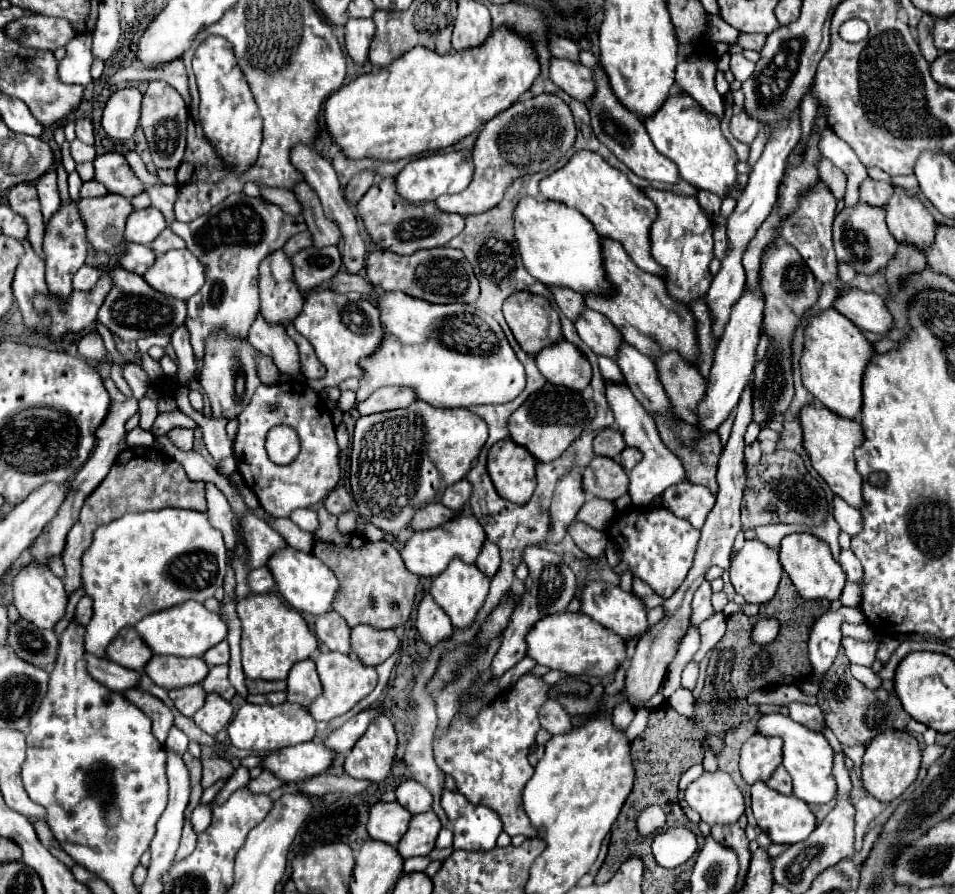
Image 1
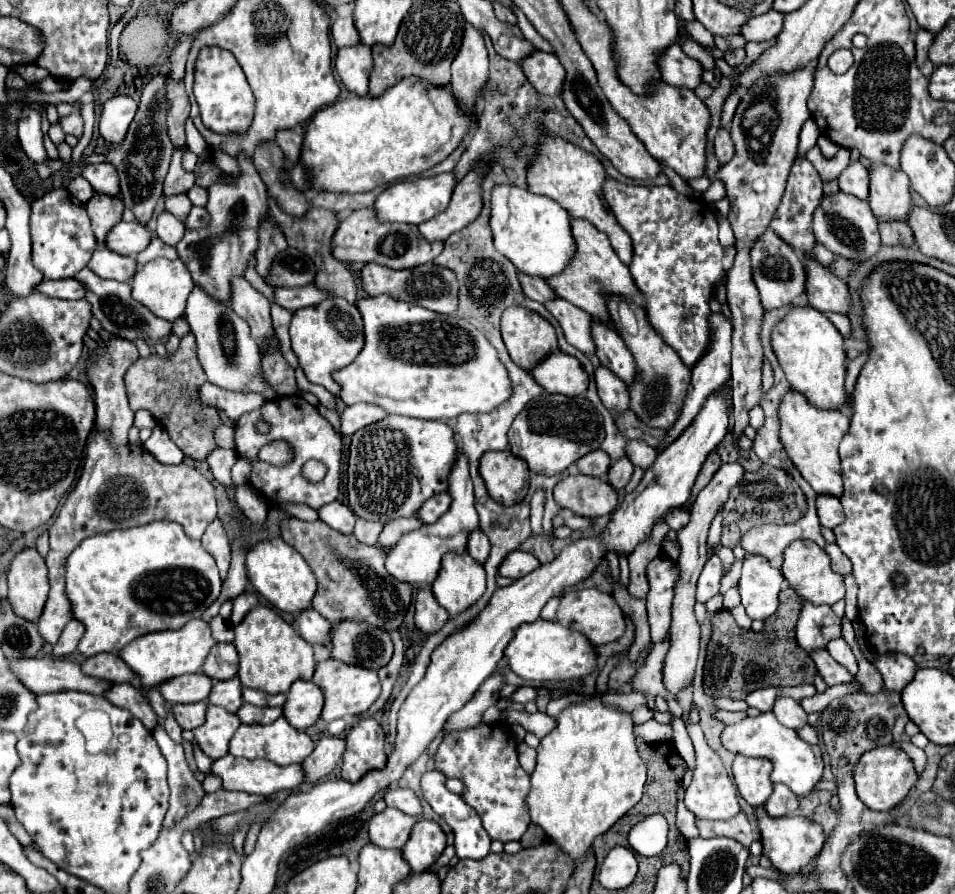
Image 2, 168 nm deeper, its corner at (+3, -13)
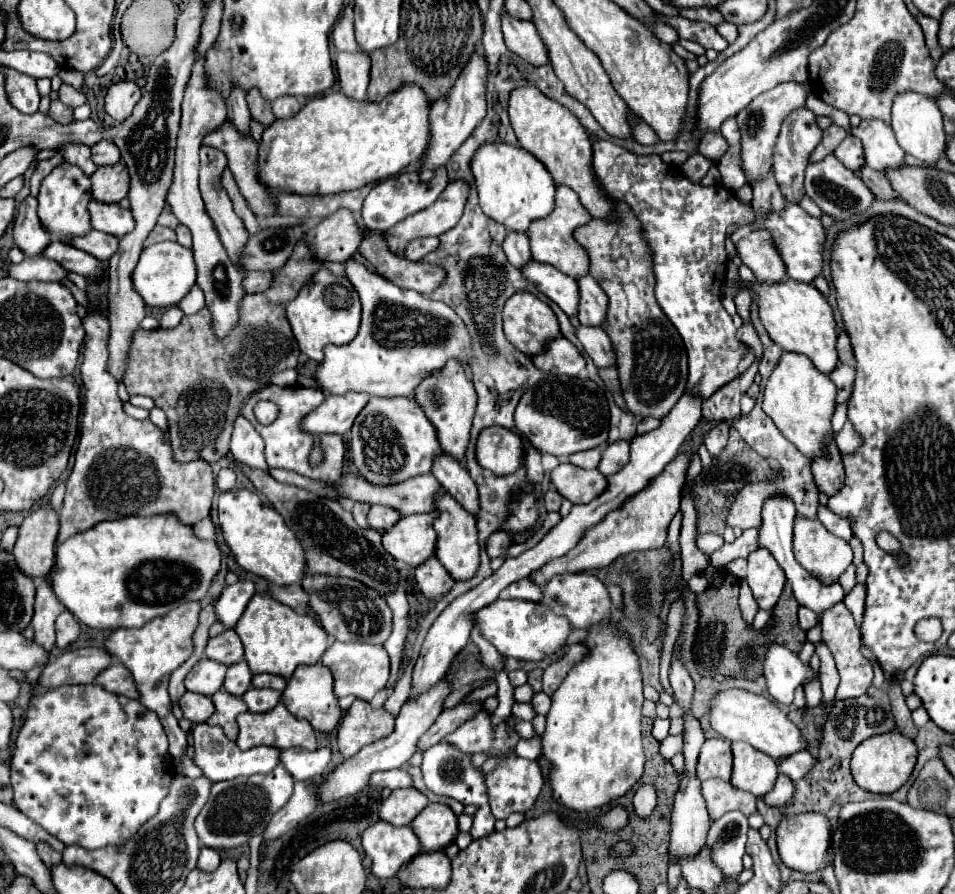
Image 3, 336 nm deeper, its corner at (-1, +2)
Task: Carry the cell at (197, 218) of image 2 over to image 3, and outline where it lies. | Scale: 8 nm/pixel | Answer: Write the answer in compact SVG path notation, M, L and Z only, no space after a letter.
M210 146L200 148L200 192L202 192L202 200L206 204L208 216L214 220L214 226L216 226L216 230L220 234L220 240L222 240L230 260L234 264L238 264L240 262L240 252L242 252L242 248L244 248L244 244L248 240L248 232L244 228L244 222L232 210L232 200L228 198L226 190L220 184L220 178L222 178L222 172L224 172L226 166L228 166L228 160L226 160L224 152L220 152L216 148L210 148Z

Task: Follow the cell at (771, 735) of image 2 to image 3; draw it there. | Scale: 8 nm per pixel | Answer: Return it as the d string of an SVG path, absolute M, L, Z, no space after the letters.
M728 688L718 692L712 698L710 704L710 726L726 740L740 740L740 742L748 742L750 746L766 752L772 760L780 760L786 758L802 748L806 748L806 742L798 730L796 724L792 724L788 720L788 716L778 710L770 700L766 700L764 696L752 694L748 690L740 690L740 688Z

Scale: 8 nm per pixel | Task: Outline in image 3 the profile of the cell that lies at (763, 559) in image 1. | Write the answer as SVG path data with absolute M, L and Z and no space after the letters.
M758 548L748 556L746 582L758 606L766 612L772 612L786 584L786 576L784 570L776 564L774 556L766 548Z

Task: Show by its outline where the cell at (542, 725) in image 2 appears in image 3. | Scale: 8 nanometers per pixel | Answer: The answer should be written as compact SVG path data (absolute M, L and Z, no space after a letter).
M516 702L516 704L514 704L512 714L514 714L518 720L532 720L532 718L536 716L530 704L520 704L520 702Z

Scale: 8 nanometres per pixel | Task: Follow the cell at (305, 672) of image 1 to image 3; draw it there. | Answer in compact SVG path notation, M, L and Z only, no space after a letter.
M316 662L312 666L296 668L296 672L288 680L286 690L282 692L280 702L284 702L286 708L294 716L308 720L312 724L312 728L320 730L320 732L332 732L338 726L340 716L342 716L342 708L338 706L338 698L334 696L332 674L330 674L330 670L322 662Z

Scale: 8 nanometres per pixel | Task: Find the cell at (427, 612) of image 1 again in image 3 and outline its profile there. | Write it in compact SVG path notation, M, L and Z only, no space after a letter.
M430 556L426 564L420 564L416 568L416 582L426 598L442 598L452 586L452 576L448 576L448 570L442 568L440 560L436 556Z

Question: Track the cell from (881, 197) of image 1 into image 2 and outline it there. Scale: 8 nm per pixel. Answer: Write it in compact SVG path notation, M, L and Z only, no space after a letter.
M854 163L854 165L848 165L840 179L840 191L844 193L850 193L850 195L856 195L858 199L868 199L868 187L870 187L870 177L868 177L868 171L862 167L862 163Z

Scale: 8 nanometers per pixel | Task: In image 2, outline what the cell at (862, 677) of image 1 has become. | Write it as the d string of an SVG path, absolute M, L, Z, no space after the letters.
M814 651L810 657L814 659L814 663L816 663L816 667L818 667L818 673L820 673L820 677L824 679L824 683L826 683L828 687L838 685L838 683L848 683L848 681L852 681L854 675L852 675L852 673L846 673L826 651Z

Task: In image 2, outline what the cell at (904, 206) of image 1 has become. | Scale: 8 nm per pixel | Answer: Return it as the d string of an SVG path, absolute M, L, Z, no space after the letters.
M872 165L870 173L870 207L880 221L908 221L912 209L910 181L902 171Z

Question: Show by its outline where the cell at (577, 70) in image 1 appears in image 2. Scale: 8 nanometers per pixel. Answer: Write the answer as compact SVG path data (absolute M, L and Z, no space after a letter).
M538 51L532 57L524 59L520 65L522 65L528 81L532 83L532 87L538 93L550 95L550 97L562 95L562 91L564 91L564 67L554 55Z

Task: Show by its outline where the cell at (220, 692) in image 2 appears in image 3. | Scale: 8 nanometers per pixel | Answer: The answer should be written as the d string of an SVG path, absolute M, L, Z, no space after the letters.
M240 660L232 666L228 666L226 680L224 680L226 692L230 692L234 696L242 696L250 686L252 686L252 672L250 672L246 660Z

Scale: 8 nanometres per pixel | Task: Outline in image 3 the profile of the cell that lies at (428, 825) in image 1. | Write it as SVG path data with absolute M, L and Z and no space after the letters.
M428 804L428 808L416 816L412 828L422 842L422 850L444 850L458 836L458 818L446 804Z

